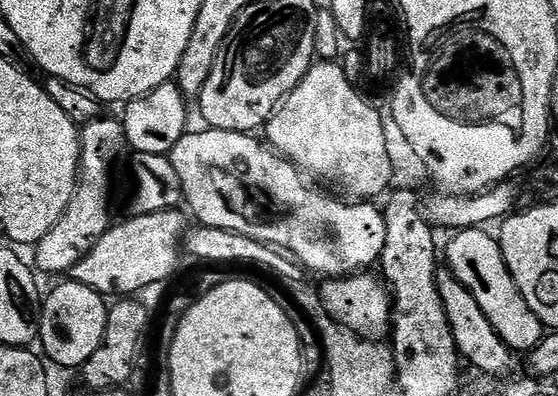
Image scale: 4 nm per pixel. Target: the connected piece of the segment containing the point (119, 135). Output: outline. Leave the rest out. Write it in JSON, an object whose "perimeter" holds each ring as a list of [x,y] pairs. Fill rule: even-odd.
{"perimeter":[[[101,116],[87,123],[87,125],[80,130],[80,177],[76,191],[70,200],[70,204],[66,208],[66,212],[62,212],[58,224],[54,224],[54,228],[50,228],[50,232],[46,232],[46,236],[42,236],[42,240],[36,243],[34,247],[34,253],[36,253],[34,266],[41,275],[43,275],[42,273],[67,275],[78,264],[78,260],[85,258],[90,252],[90,248],[94,248],[94,244],[98,244],[98,240],[102,240],[102,236],[106,233],[109,226],[113,225],[112,161],[114,161],[123,150],[126,150],[123,121],[116,119],[115,122],[112,118]]]}

